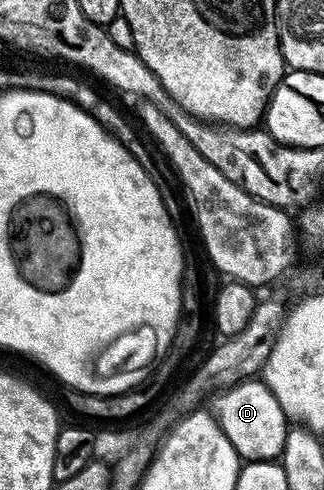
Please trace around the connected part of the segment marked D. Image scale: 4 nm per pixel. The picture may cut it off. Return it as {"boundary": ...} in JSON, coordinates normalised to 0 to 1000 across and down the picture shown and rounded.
{"boundary":[[[806,773],[744,776],[710,792],[682,794],[660,812],[654,847],[679,878],[691,878],[704,902],[716,902],[735,933],[759,943],[855,941],[867,933],[889,880],[889,851]]]}

